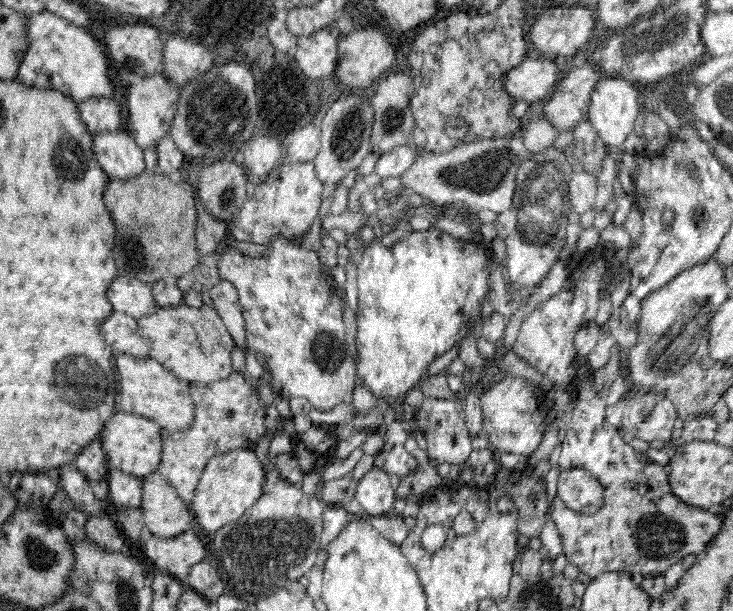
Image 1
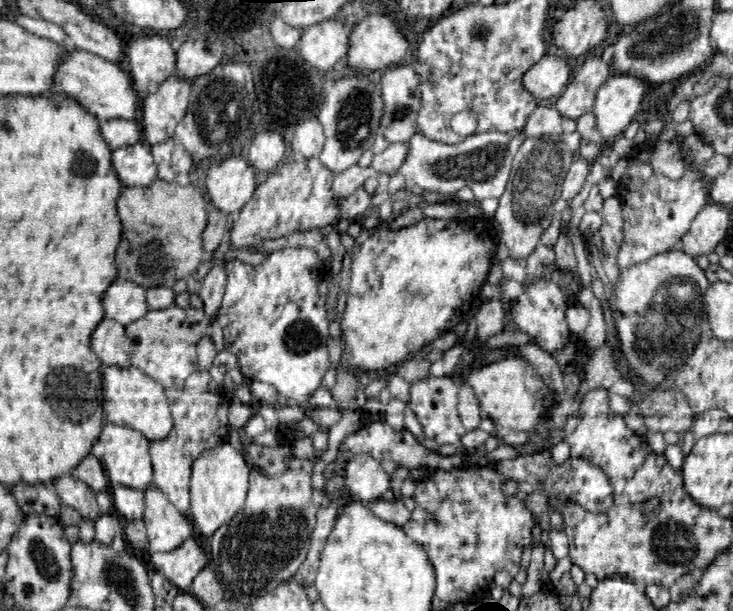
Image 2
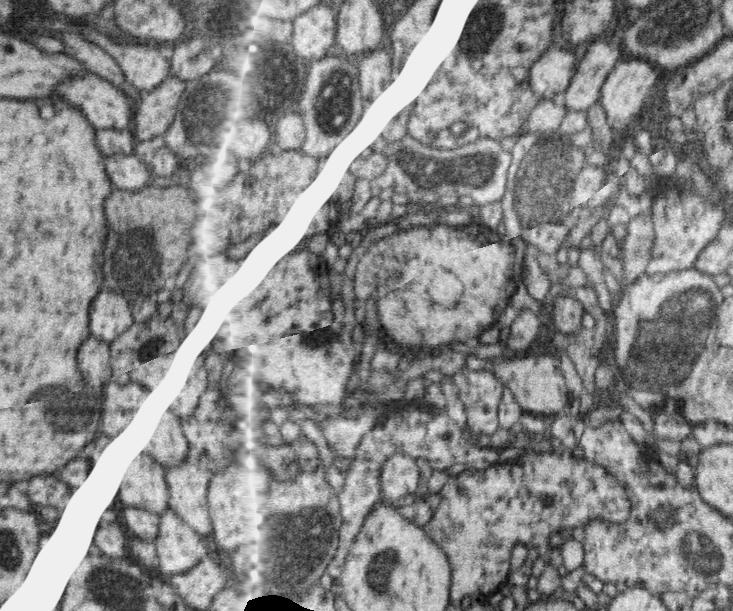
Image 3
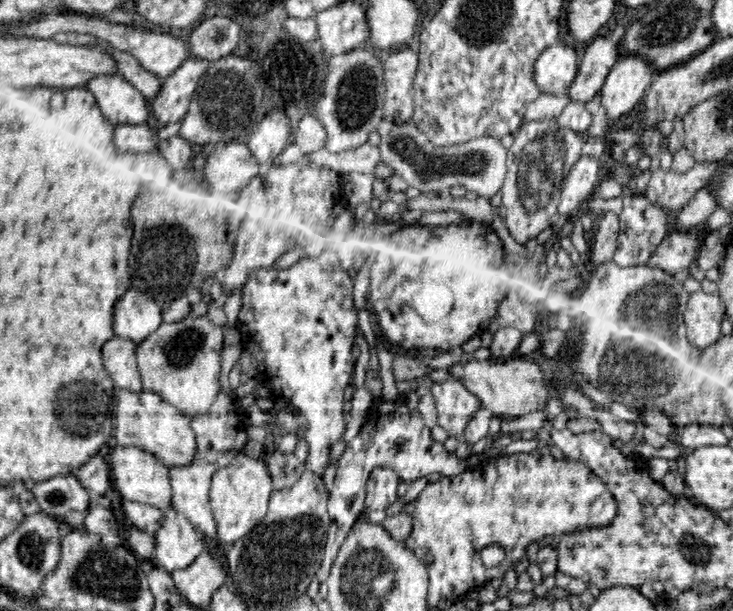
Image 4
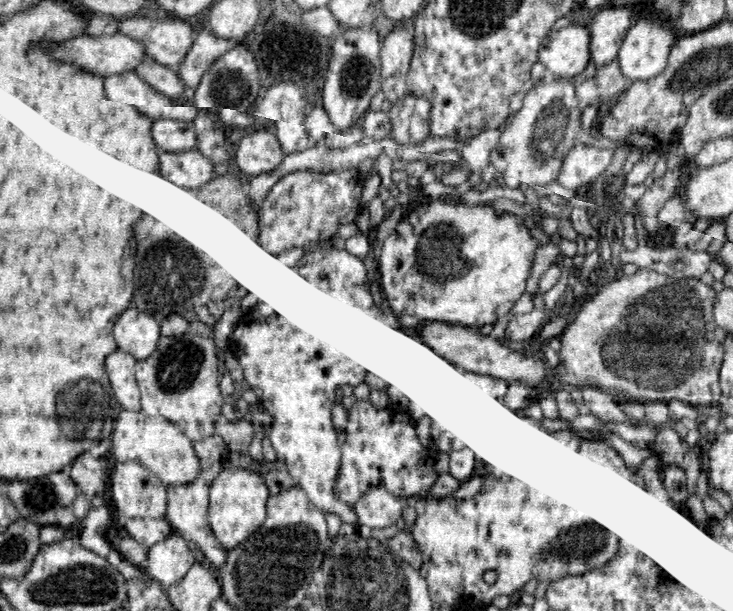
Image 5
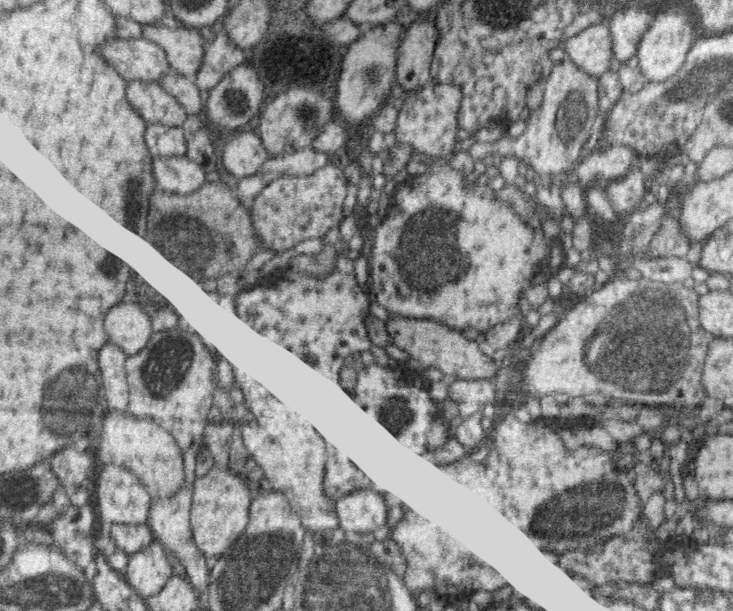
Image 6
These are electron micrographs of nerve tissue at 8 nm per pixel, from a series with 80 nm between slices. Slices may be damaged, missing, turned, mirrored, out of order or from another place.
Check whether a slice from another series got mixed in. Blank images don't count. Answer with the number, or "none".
none

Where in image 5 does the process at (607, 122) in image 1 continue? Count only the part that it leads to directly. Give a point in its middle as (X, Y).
(646, 50)

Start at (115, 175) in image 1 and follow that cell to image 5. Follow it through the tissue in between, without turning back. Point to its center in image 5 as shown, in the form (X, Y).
(187, 169)

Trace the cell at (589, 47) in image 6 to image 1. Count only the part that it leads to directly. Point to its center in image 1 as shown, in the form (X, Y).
(533, 79)

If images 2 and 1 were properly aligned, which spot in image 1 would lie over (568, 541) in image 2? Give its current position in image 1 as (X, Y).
(560, 550)

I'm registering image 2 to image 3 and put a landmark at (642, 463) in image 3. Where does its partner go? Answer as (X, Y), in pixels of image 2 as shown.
(632, 457)

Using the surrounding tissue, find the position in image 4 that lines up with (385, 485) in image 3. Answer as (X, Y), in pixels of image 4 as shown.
(368, 494)

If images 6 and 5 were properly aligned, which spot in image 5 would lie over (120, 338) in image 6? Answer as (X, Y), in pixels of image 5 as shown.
(130, 346)

